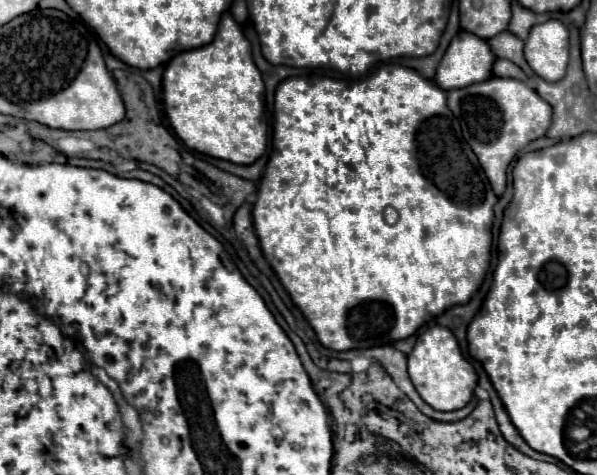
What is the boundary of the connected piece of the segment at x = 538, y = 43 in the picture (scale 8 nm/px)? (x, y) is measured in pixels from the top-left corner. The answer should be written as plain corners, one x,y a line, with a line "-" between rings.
550,19
534,25
524,43
524,57
544,81
560,81
568,65
568,29

